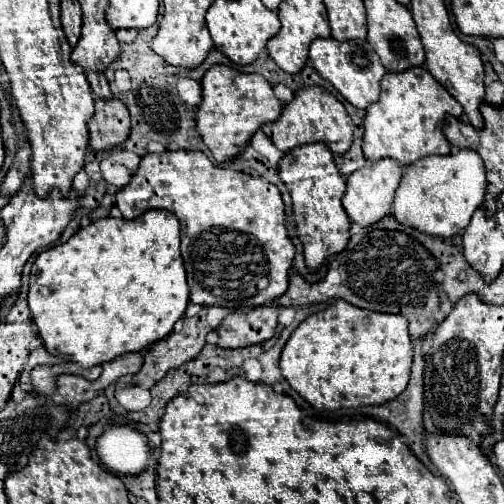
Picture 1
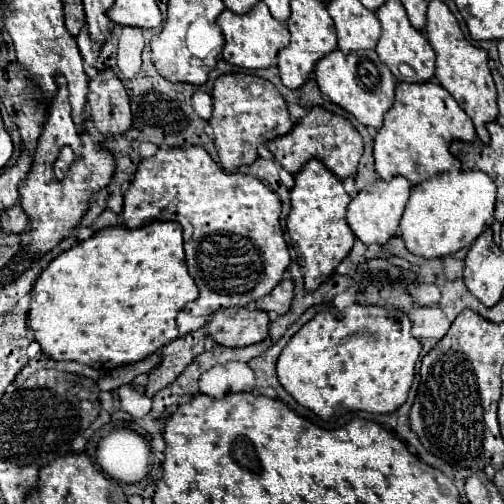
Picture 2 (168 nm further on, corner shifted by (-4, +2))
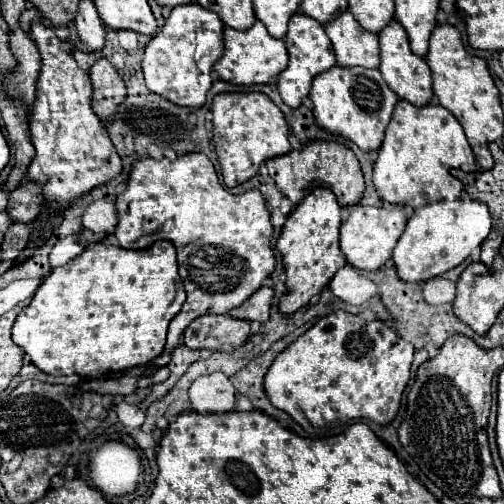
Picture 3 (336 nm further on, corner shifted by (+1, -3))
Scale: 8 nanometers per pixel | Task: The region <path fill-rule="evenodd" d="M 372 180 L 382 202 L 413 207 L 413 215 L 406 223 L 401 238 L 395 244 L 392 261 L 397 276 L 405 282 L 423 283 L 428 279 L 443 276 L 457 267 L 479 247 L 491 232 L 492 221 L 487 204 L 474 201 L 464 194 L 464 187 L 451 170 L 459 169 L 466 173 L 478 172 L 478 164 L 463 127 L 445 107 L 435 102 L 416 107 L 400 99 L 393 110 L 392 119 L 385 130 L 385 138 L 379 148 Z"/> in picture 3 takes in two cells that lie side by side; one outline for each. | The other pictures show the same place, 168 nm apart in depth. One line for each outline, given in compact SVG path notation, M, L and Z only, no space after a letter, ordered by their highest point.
M400 99L385 130L372 180L382 202L393 205L424 207L440 200L464 196L464 187L451 170L478 172L478 164L463 127L445 107L435 102L416 107Z
M466 195L454 200L440 200L414 211L395 244L392 256L397 276L405 282L423 283L443 276L463 263L491 232L492 221L487 204Z

